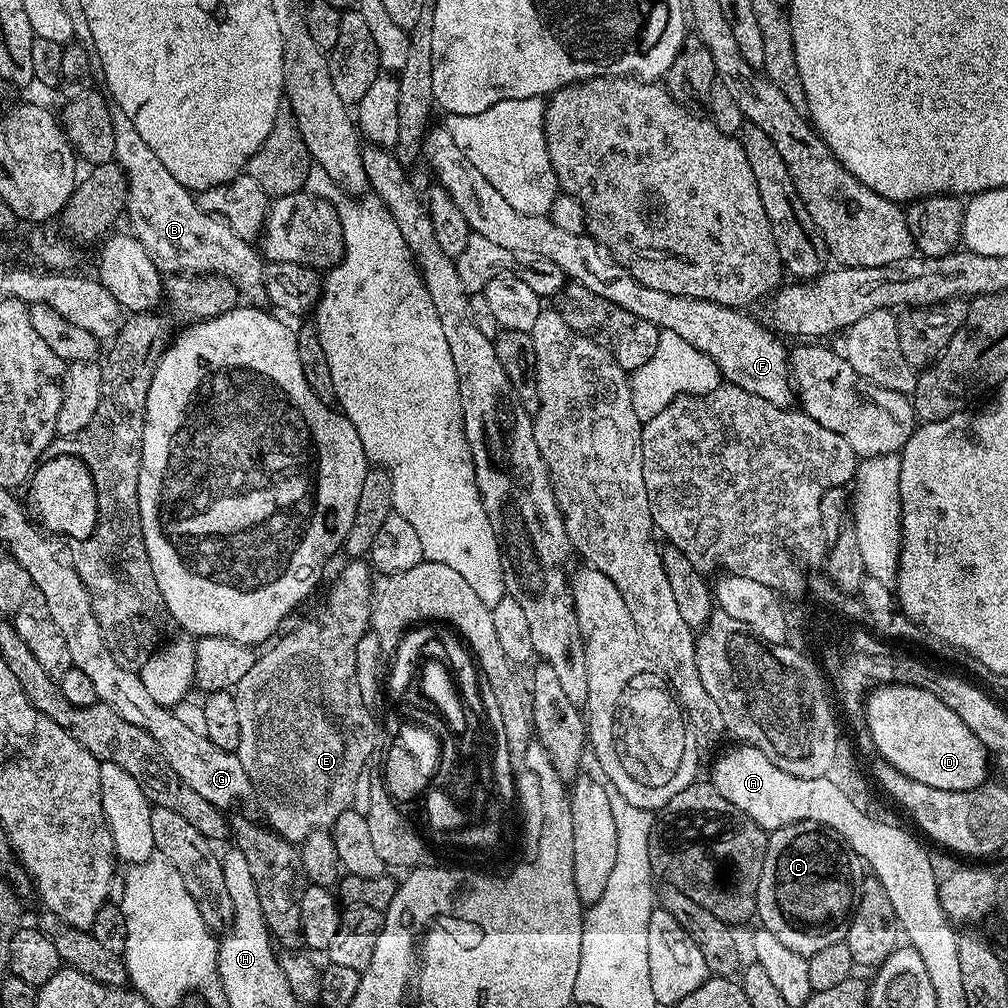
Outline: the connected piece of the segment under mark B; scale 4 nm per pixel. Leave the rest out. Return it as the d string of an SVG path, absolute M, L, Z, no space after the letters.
M113 107L115 163L128 179L126 221L131 235L142 242L146 254L162 274L215 274L225 276L240 291L241 297L253 305L267 301L264 286L266 264L261 253L249 241L243 240L220 216L202 210L197 197L162 162L158 154L146 146L142 134L126 118L126 110Z

